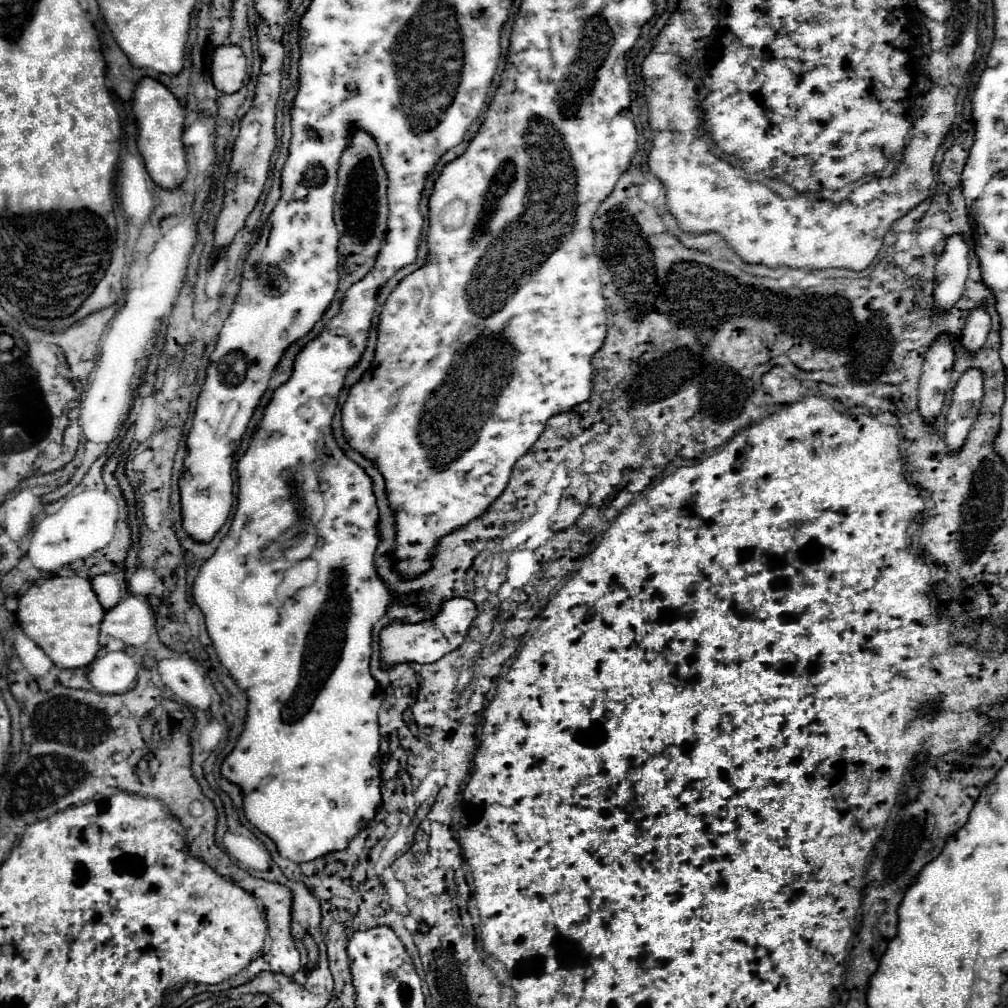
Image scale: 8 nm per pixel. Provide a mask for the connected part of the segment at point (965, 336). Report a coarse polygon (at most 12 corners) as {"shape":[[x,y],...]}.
{"shape":[[984,309],[968,315],[960,345],[978,353],[990,331]]}

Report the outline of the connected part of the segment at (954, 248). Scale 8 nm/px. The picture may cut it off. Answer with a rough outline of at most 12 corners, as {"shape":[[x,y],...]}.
{"shape":[[952,235],[936,263],[934,311],[950,311],[968,275],[968,245]]}

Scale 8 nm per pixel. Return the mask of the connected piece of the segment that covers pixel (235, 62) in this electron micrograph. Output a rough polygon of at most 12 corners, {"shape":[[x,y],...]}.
{"shape":[[236,45],[212,57],[212,81],[236,93],[246,77],[246,57]]}

